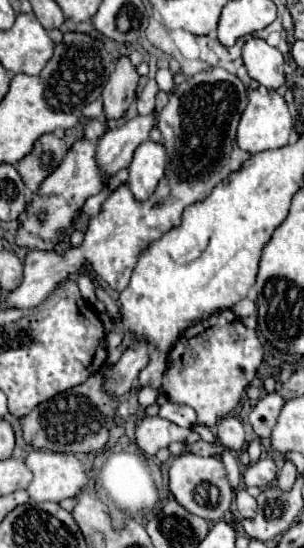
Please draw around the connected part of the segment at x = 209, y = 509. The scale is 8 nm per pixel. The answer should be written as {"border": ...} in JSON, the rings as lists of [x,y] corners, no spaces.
{"border":[[[181,453],[173,459],[169,469],[169,489],[175,499],[189,509],[189,513],[199,515],[207,521],[217,521],[225,513],[229,513],[233,501],[233,489],[227,479],[227,471],[219,457],[201,457],[193,453]]]}

